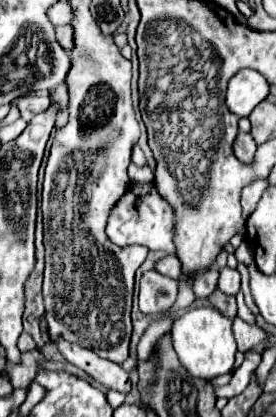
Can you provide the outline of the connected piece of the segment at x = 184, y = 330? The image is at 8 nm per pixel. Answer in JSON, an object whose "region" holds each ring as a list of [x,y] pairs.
{"region":[[[197,307],[197,309],[183,313],[173,323],[171,339],[173,339],[173,349],[175,349],[181,365],[193,377],[213,381],[221,373],[229,373],[233,369],[237,347],[235,347],[235,339],[233,339],[233,331],[231,331],[231,319],[225,317],[217,309]]]}

